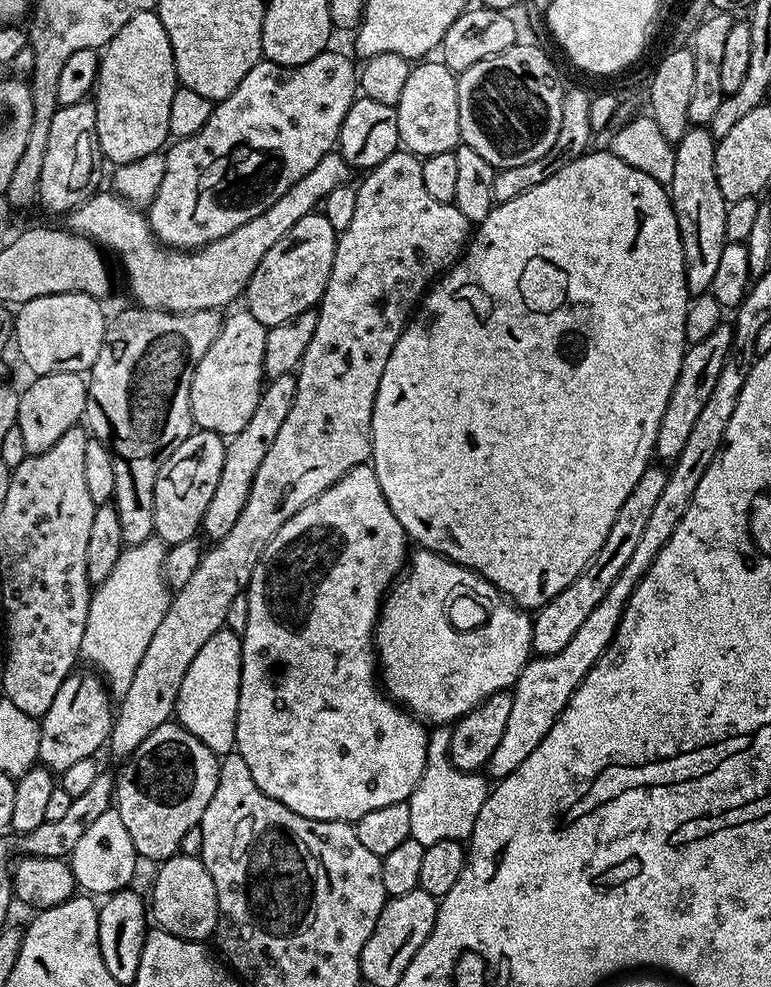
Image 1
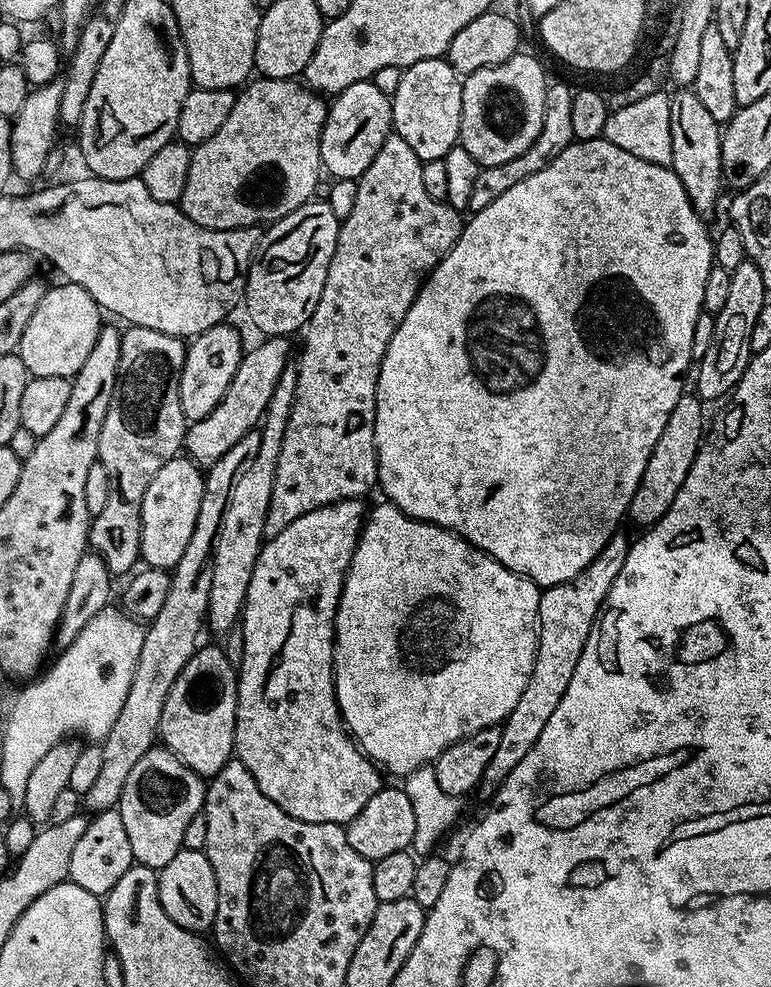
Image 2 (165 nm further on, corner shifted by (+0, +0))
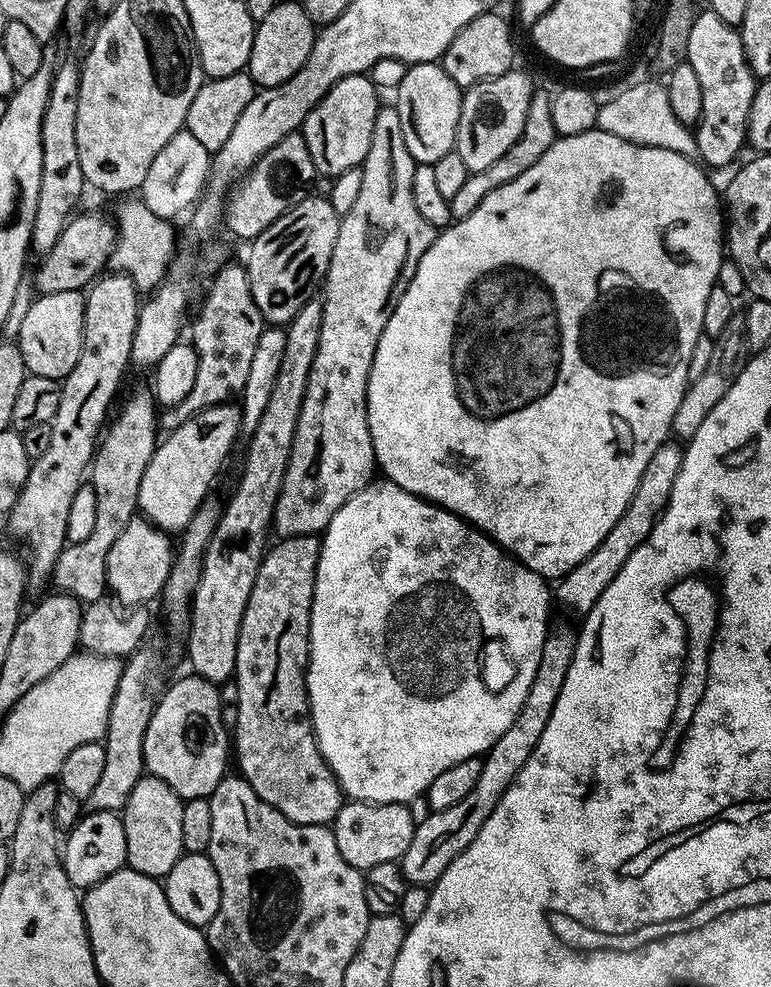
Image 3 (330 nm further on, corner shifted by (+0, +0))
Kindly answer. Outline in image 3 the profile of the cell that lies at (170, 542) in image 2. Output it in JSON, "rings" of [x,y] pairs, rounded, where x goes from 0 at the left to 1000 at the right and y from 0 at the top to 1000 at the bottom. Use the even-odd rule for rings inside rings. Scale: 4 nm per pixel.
{"rings":[[[178,521],[169,529],[163,529],[163,537],[143,553],[143,561],[137,561],[137,586],[140,587],[140,600],[157,613],[187,614],[209,603],[213,591],[223,576],[226,551],[219,540],[201,535],[193,527]]]}

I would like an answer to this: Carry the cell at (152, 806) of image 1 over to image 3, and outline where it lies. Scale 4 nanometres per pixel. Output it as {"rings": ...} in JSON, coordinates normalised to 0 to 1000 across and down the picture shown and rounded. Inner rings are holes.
{"rings":[[[183,786],[179,796],[169,800],[169,809],[158,821],[163,841],[165,878],[191,888],[211,890],[240,866],[236,857],[236,817],[239,812],[215,792],[202,786]]]}

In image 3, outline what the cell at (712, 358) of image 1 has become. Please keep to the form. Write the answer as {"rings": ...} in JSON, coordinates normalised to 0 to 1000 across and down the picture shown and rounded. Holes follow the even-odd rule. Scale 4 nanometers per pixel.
{"rings":[[[863,448],[853,452],[853,456],[848,456],[848,464],[843,464],[838,476],[833,476],[827,496],[822,496],[822,505],[817,505],[817,513],[812,513],[807,525],[796,529],[796,537],[791,537],[791,541],[786,541],[778,552],[756,569],[744,573],[744,578],[725,585],[719,596],[720,611],[722,608],[729,615],[751,622],[760,622],[773,613],[776,606],[781,606],[781,598],[796,590],[802,578],[812,573],[812,565],[817,565],[817,561],[822,561],[822,557],[838,549],[843,537],[848,537],[856,522],[866,514],[866,506],[874,496],[874,484],[879,484],[879,476],[885,476],[886,463],[887,454],[877,448]]]}

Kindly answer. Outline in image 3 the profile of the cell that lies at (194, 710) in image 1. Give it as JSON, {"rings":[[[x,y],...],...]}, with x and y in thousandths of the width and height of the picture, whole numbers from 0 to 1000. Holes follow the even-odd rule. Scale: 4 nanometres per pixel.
{"rings":[[[253,683],[243,684],[224,693],[222,690],[214,696],[202,711],[187,745],[187,777],[191,785],[202,786],[215,792],[215,796],[220,796],[220,800],[226,800],[226,804],[231,804],[237,812],[274,806],[283,792],[291,789],[297,781],[296,770],[298,774],[298,742],[288,734],[285,698],[267,687]]]}

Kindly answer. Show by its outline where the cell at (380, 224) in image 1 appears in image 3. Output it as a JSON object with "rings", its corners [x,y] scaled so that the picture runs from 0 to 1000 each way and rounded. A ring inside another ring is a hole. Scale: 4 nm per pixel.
{"rings":[[[494,107],[490,116],[485,120],[485,140],[480,140],[480,152],[475,156],[472,165],[470,167],[470,193],[464,196],[464,201],[459,204],[459,209],[454,209],[454,213],[446,219],[441,220],[441,232],[438,233],[438,241],[433,245],[433,257],[428,257],[428,270],[424,278],[420,279],[420,286],[418,289],[418,303],[420,309],[418,310],[418,338],[412,338],[412,359],[407,359],[407,371],[402,371],[402,387],[397,391],[397,403],[392,403],[392,419],[387,419],[387,436],[381,436],[381,452],[376,456],[376,468],[371,472],[371,480],[366,488],[366,496],[361,501],[361,509],[355,513],[355,521],[353,522],[353,535],[359,544],[367,545],[370,543],[410,543],[419,540],[420,536],[425,534],[428,525],[433,525],[433,521],[438,521],[442,513],[454,506],[464,496],[470,496],[484,485],[485,479],[489,477],[490,471],[488,469],[488,461],[485,460],[485,452],[480,444],[480,432],[477,431],[477,380],[482,374],[485,367],[485,359],[490,355],[490,342],[495,342],[495,334],[501,334],[501,326],[506,322],[506,318],[511,318],[511,310],[516,310],[516,302],[521,302],[521,298],[527,294],[527,290],[532,290],[532,282],[537,282],[537,274],[542,274],[542,265],[547,261],[547,257],[553,257],[553,253],[563,244],[565,244],[568,235],[567,232],[558,229],[558,225],[553,225],[553,221],[547,221],[547,217],[542,217],[542,212],[537,210],[537,172],[541,164],[532,156],[532,152],[527,149],[527,139],[521,137],[521,120],[516,120],[516,111],[511,107]]]}

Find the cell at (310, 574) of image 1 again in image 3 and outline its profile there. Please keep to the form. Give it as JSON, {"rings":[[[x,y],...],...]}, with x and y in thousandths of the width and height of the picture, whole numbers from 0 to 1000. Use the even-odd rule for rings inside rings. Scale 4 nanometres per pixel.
{"rings":[[[370,543],[357,549],[359,551],[354,550],[344,558],[337,569],[329,598],[324,598],[324,610],[319,610],[319,622],[314,622],[314,638],[309,642],[304,686],[309,695],[309,732],[304,739],[304,770],[311,773],[310,785],[372,831],[381,835],[425,837],[449,814],[449,807],[410,755],[394,686],[399,679],[399,635],[415,547],[410,543]]]}

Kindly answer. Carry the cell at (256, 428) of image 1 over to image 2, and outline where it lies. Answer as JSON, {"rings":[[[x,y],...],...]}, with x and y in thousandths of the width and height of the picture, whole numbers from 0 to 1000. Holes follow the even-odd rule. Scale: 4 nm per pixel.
{"rings":[[[336,437],[320,438],[283,468],[278,468],[274,474],[268,475],[265,483],[265,499],[262,501],[262,513],[257,513],[257,529],[252,529],[252,541],[246,541],[246,553],[236,560],[236,565],[231,565],[227,575],[222,576],[220,598],[215,601],[215,611],[210,613],[210,618],[187,637],[187,649],[184,659],[179,663],[179,675],[174,675],[174,687],[169,687],[169,699],[161,701],[158,720],[148,727],[148,736],[136,744],[132,751],[132,777],[127,784],[127,789],[122,791],[122,796],[117,796],[114,802],[108,803],[106,815],[115,824],[139,823],[149,820],[156,814],[158,796],[163,796],[165,786],[169,780],[174,780],[179,768],[189,764],[204,753],[208,733],[210,732],[210,715],[220,703],[220,695],[236,683],[241,671],[254,662],[259,644],[259,636],[266,635],[270,622],[270,607],[272,606],[272,586],[275,585],[275,555],[280,552],[280,542],[288,529],[288,521],[293,517],[293,509],[298,505],[301,490],[306,486],[306,481],[314,477],[316,471],[335,460],[335,448],[337,447]]]}

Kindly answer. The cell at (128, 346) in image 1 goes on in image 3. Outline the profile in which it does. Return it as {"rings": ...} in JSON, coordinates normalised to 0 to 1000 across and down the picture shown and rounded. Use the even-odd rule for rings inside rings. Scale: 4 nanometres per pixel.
{"rings":[[[196,392],[174,394],[167,399],[166,406],[157,411],[156,418],[149,421],[150,418],[144,422],[117,471],[117,488],[122,492],[122,505],[127,509],[122,538],[108,549],[84,550],[67,574],[66,591],[73,592],[71,595],[77,599],[86,601],[87,604],[95,604],[109,614],[136,607],[140,600],[137,561],[143,561],[143,553],[148,553],[148,548],[156,544],[158,537],[163,537],[163,529],[169,529],[171,524],[178,522],[179,492],[184,492],[184,480],[189,480],[189,472],[195,472],[195,464],[205,449],[205,410]]]}

